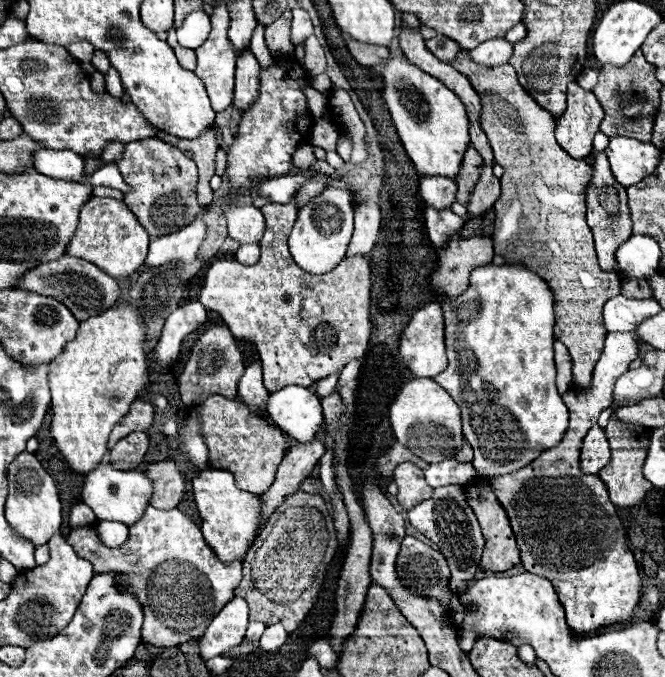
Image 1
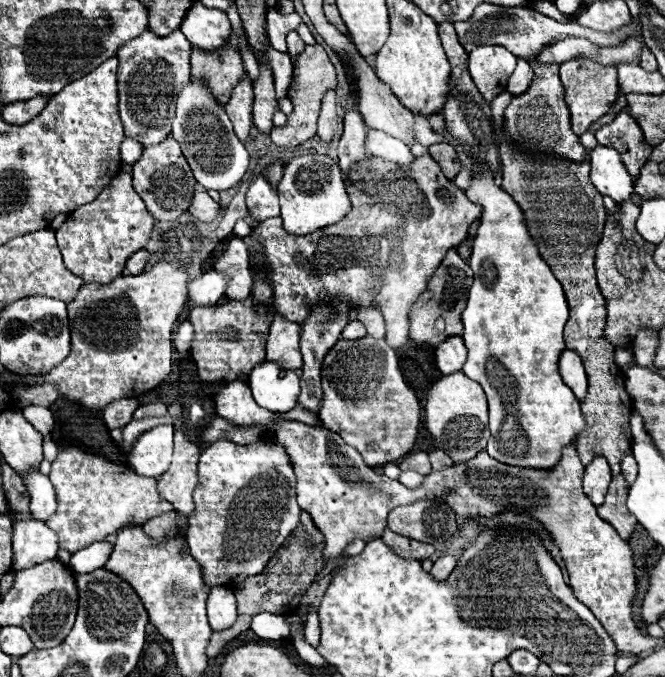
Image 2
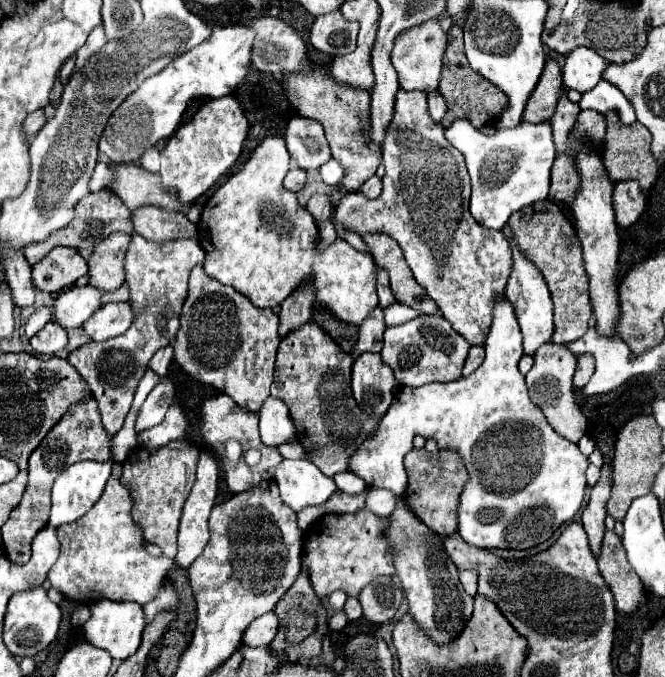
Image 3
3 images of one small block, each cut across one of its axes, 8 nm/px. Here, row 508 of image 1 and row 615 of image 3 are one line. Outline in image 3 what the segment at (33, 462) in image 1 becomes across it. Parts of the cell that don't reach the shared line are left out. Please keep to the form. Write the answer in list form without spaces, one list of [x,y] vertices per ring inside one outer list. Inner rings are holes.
[[[44,588],[18,592],[12,596],[6,618],[4,618],[4,644],[14,656],[36,656],[40,650],[44,650],[58,634],[60,626],[60,608],[46,596]]]

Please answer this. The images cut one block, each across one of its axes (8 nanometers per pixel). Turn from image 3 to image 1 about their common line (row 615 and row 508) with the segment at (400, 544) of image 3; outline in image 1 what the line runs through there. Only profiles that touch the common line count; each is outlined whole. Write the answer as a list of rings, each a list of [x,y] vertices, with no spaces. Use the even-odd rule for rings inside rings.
[[[442,486],[436,488],[432,498],[416,504],[414,508],[408,510],[408,518],[410,524],[424,534],[426,538],[430,538],[432,542],[436,542],[442,550],[442,554],[446,556],[450,570],[452,570],[452,578],[450,578],[450,588],[454,594],[460,594],[466,590],[466,580],[474,580],[476,572],[478,572],[478,564],[482,558],[482,548],[484,548],[484,538],[480,534],[478,528],[478,520],[472,512],[472,508],[466,502],[466,492],[464,486]]]

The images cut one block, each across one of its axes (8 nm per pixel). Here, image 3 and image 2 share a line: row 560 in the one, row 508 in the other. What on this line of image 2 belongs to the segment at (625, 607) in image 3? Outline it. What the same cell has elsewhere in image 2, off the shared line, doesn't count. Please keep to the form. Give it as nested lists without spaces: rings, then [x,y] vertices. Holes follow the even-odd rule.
[[[622,474],[614,476],[606,494],[606,500],[602,506],[598,506],[598,516],[606,522],[610,522],[618,534],[628,540],[634,532],[638,520],[628,512],[626,508],[626,496],[628,496],[628,484]]]

